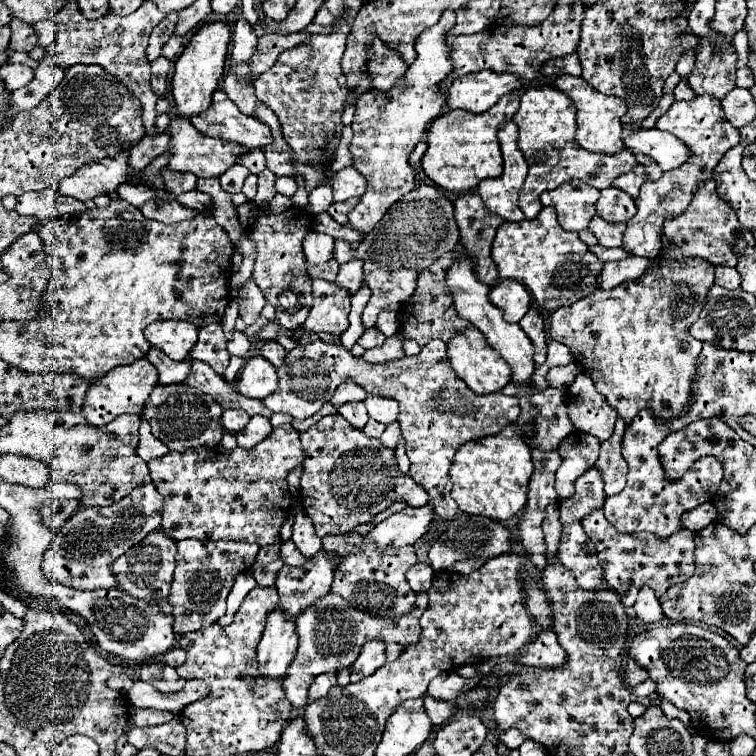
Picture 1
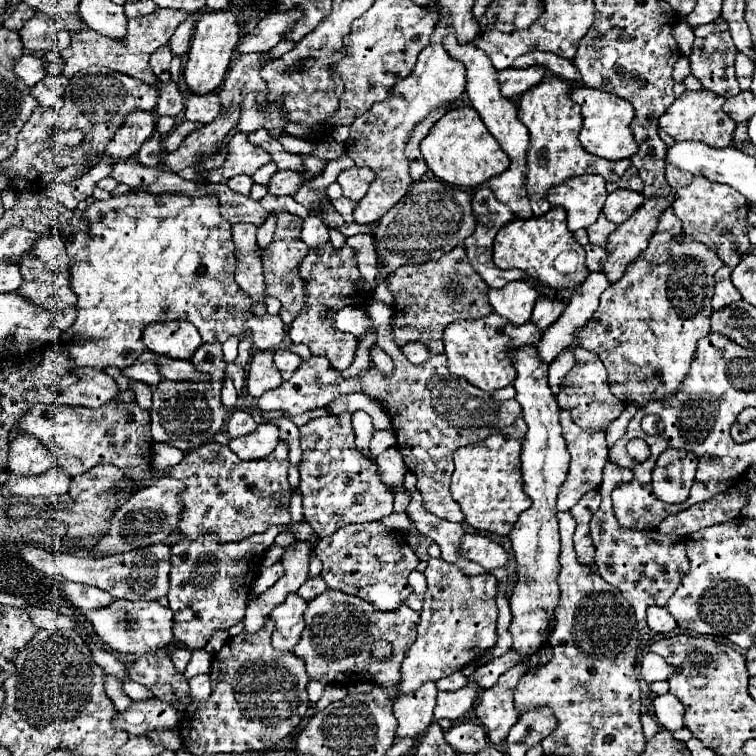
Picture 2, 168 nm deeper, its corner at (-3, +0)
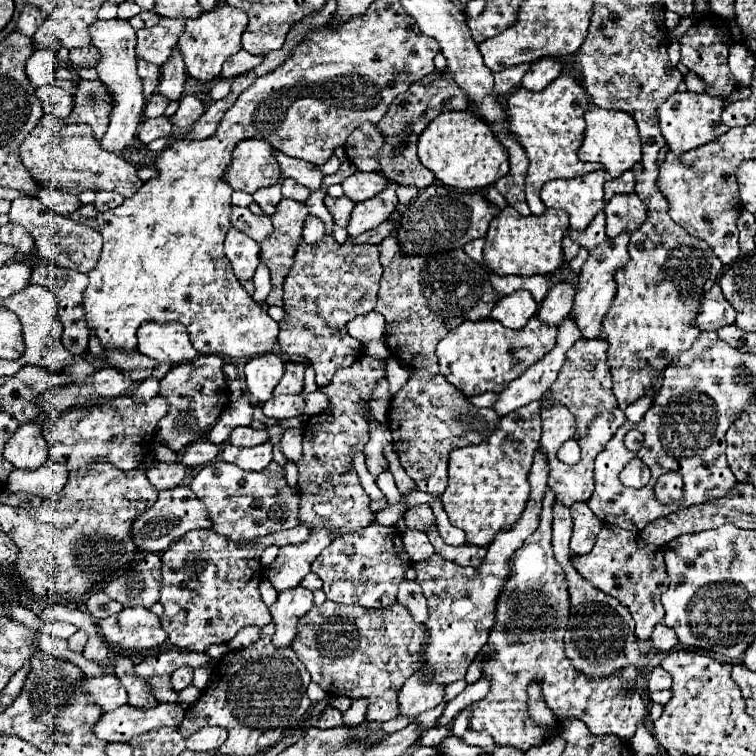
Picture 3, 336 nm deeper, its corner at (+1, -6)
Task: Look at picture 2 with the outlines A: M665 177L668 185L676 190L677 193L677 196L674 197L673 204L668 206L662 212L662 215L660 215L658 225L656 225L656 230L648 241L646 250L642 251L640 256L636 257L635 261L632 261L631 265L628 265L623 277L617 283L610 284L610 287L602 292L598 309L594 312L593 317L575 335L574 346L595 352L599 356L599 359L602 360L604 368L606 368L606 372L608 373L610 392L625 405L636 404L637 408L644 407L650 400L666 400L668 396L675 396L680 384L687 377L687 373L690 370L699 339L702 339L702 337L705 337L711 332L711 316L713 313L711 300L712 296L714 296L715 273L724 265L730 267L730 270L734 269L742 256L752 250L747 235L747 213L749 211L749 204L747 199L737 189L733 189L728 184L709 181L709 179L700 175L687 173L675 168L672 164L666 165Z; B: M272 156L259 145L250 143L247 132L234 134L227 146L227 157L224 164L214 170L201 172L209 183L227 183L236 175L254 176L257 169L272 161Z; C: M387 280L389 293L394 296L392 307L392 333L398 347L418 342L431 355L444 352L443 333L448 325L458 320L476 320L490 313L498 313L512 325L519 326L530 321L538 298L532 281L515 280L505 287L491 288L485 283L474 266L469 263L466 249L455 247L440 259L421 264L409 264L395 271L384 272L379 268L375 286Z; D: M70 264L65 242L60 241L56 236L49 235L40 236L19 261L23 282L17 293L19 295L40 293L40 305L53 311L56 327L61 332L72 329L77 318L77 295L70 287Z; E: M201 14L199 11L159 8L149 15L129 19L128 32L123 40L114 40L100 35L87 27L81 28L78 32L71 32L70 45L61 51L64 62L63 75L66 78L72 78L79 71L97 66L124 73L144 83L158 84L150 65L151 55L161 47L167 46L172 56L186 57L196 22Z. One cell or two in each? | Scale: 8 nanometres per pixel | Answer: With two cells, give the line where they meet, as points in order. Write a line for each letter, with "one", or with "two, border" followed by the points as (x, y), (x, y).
A: two, border (672, 205), (683, 230), (693, 239), (713, 248), (724, 264)
B: one
C: two, border (490, 287), (487, 290), (487, 297), (493, 311)
D: one
E: two, border (191, 12), (177, 26), (166, 43), (167, 45)

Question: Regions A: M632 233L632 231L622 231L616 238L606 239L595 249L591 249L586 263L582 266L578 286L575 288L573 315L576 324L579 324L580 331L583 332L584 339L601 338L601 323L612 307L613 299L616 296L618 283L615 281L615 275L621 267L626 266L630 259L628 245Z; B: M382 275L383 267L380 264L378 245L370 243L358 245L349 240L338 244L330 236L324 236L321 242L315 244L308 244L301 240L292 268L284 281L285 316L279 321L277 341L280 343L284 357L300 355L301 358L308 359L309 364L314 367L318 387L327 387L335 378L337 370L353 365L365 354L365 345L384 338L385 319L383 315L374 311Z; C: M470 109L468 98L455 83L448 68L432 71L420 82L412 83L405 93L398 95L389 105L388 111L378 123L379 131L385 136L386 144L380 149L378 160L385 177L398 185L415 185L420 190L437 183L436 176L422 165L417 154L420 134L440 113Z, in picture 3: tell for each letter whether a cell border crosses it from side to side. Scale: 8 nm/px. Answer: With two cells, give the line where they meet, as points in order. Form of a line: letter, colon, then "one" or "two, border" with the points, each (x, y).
A: one
B: two, border (373, 310), (359, 313), (344, 327), (349, 334), (364, 346)
C: one

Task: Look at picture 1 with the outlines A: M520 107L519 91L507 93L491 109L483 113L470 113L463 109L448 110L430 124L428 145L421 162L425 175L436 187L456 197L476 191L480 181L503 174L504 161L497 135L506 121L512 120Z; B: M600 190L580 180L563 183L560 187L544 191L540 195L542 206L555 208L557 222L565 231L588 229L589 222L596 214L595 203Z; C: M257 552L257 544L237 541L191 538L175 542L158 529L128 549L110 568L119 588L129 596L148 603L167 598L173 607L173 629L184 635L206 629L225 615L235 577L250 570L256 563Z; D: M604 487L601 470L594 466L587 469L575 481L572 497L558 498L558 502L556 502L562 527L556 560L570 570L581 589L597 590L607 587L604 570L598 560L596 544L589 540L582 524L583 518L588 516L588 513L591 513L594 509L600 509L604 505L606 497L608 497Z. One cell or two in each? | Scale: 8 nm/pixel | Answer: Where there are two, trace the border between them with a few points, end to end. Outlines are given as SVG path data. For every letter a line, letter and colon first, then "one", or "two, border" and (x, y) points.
A: one
B: one
C: two, border (176, 542), (175, 565), (167, 598)
D: one

